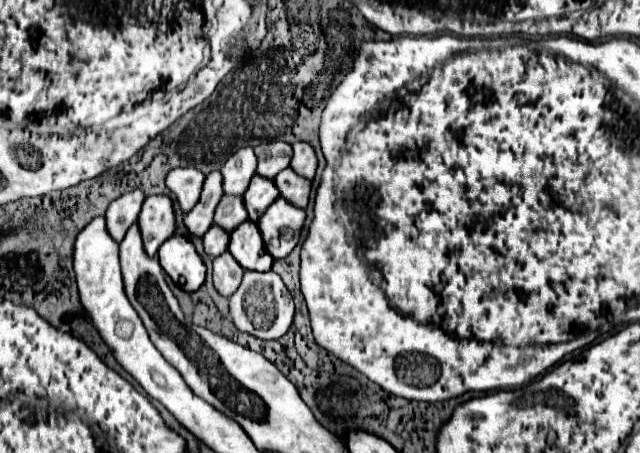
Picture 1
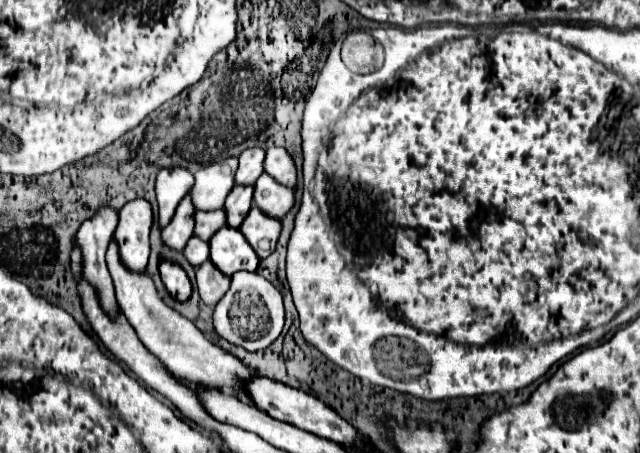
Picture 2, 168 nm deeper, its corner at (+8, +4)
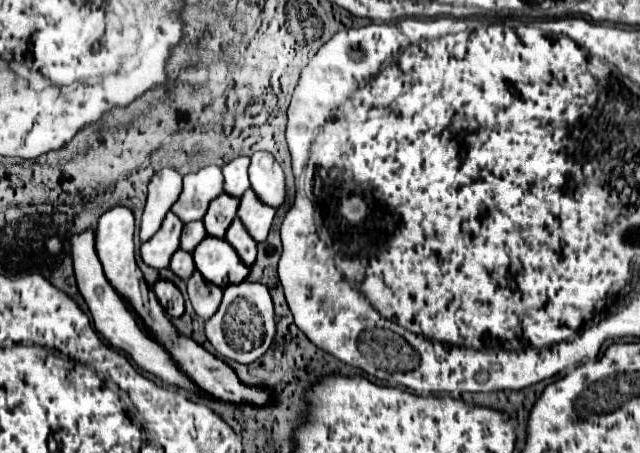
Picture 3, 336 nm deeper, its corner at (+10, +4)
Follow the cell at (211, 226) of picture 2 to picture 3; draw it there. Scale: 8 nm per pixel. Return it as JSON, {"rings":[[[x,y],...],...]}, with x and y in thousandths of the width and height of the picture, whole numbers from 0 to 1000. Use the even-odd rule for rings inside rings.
{"rings":[[[306,486],[306,490],[297,490],[297,494],[288,494],[281,547],[300,556],[300,552],[303,552],[319,525],[322,525],[322,503],[319,503],[316,486]]]}

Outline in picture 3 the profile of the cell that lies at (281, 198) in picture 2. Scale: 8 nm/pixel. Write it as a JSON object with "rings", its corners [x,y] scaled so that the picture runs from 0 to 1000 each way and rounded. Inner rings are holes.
{"rings":[[[394,415],[378,428],[375,459],[372,459],[372,481],[381,490],[384,508],[391,512],[391,521],[400,534],[416,530],[428,477],[431,477],[431,459],[422,459],[419,450],[409,450],[409,442],[403,442],[403,433],[397,433]]]}

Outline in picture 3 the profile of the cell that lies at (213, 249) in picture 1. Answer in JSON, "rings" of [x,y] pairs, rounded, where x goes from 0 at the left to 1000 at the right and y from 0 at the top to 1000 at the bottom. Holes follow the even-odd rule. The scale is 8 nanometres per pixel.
{"rings":[[[275,552],[266,578],[266,592],[281,609],[281,614],[294,614],[303,600],[303,570],[297,556],[284,556]]]}

